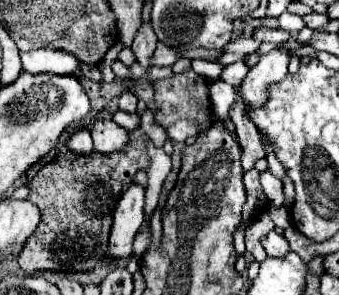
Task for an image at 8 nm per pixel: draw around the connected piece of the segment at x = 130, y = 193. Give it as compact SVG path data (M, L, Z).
M133 182L123 192L123 196L117 204L115 216L113 216L115 220L113 220L113 228L111 228L111 236L109 236L109 254L111 256L123 258L123 256L131 254L133 238L145 220L143 206L145 206L145 188L137 182Z

